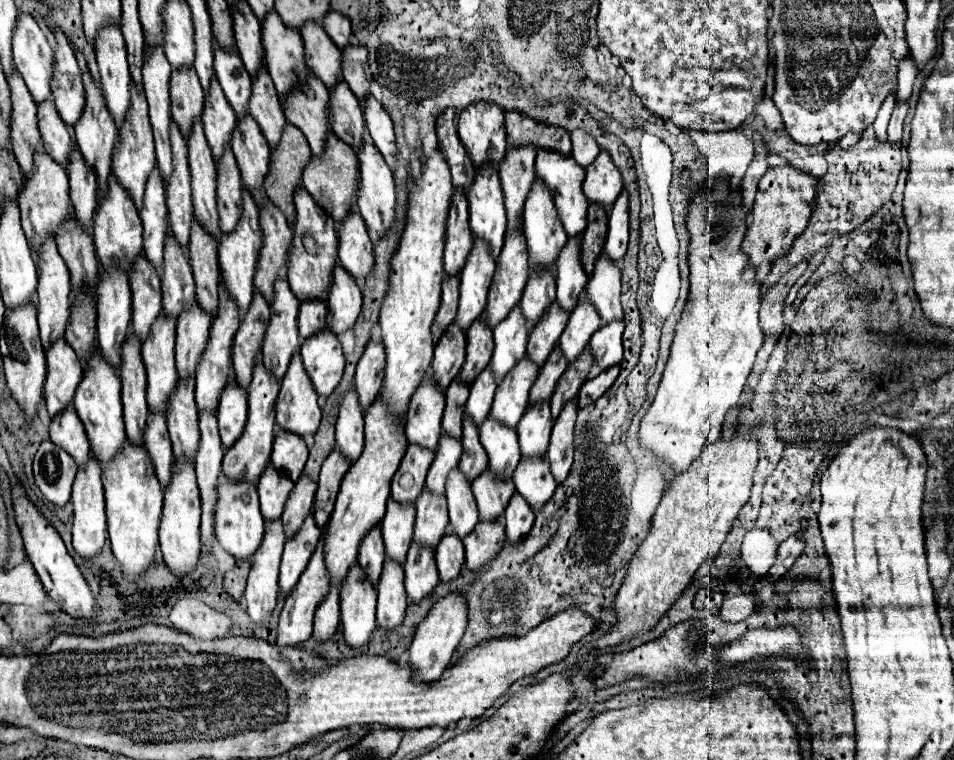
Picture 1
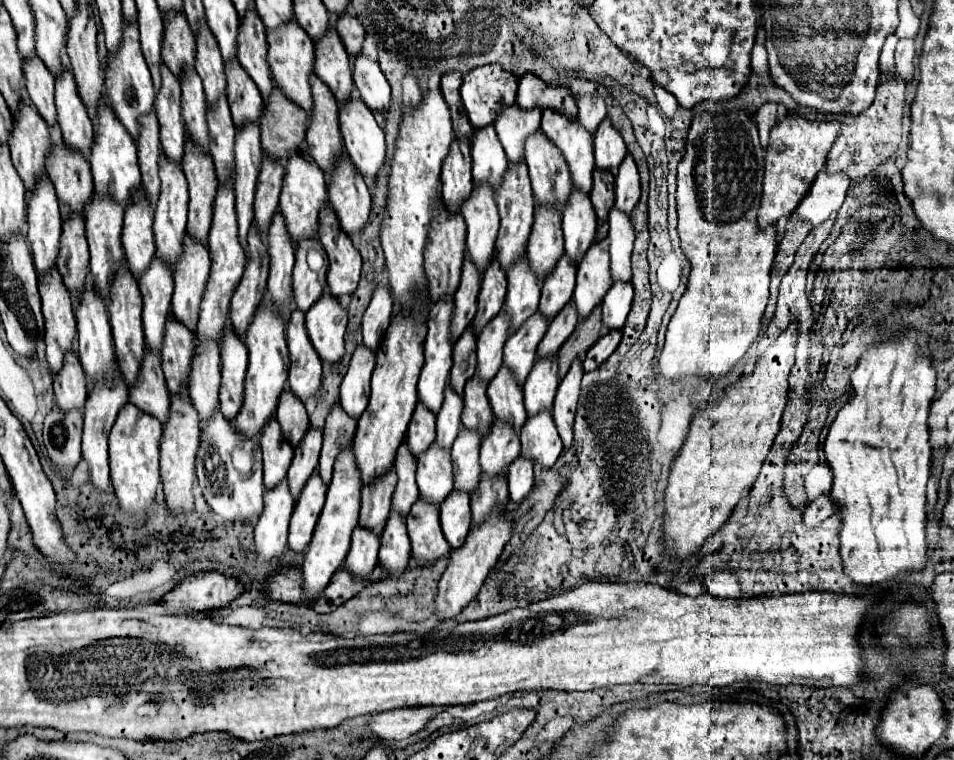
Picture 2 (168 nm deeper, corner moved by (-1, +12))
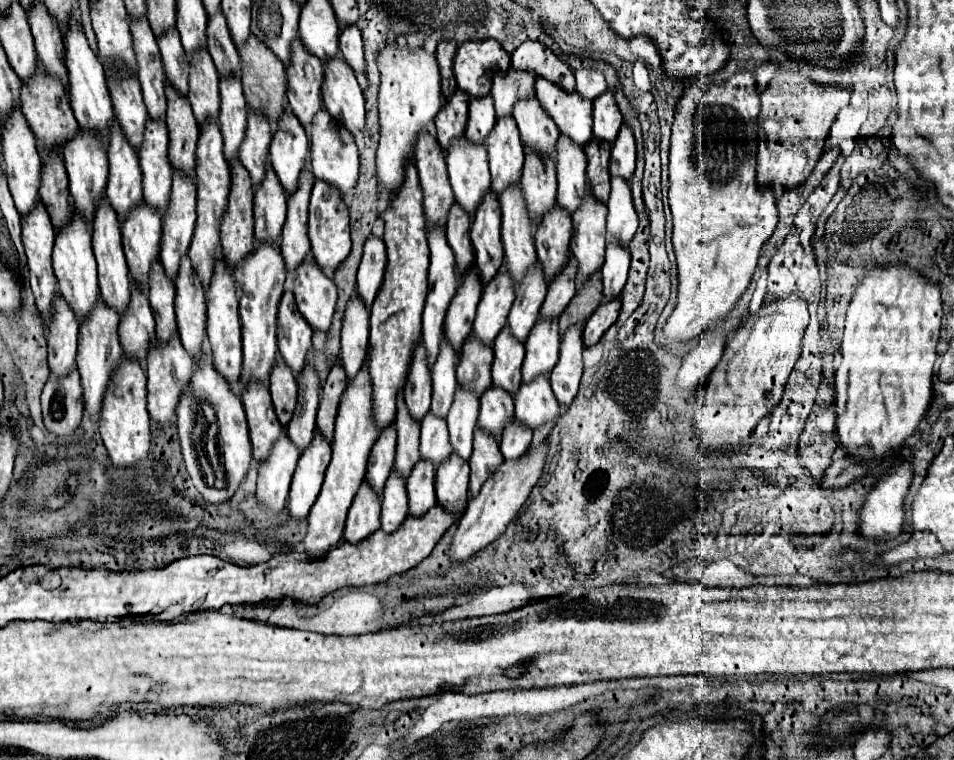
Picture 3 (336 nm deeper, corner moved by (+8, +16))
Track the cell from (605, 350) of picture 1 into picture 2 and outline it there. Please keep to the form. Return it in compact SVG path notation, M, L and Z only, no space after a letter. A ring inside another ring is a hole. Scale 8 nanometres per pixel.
M613 282L609 292L603 298L603 324L605 328L623 328L625 318L631 310L633 286L631 282Z

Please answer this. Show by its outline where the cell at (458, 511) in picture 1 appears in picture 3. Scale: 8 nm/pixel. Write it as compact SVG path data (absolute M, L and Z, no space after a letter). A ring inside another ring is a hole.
M456 390L454 404L448 412L448 432L450 432L450 444L454 454L462 456L462 460L468 460L472 454L472 434L478 420L478 396L472 392Z

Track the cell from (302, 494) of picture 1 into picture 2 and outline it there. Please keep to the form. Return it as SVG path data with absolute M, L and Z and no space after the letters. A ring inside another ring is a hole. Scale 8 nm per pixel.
M311 426L307 430L307 434L303 436L303 440L299 442L299 446L295 448L295 456L289 466L289 474L287 474L293 498L297 498L301 494L307 478L315 472L315 468L319 464L321 438L323 438L323 432L319 428Z

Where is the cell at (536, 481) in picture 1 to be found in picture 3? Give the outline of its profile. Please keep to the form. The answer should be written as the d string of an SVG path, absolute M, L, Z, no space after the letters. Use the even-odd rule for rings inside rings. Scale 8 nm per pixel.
M538 376L536 380L522 384L518 394L514 396L514 404L516 422L530 430L550 426L560 414L560 406L552 394L550 380L546 376Z

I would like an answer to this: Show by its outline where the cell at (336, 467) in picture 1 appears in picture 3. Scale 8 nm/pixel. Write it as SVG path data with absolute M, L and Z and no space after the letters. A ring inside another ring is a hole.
M336 364L330 374L328 380L322 388L322 398L320 398L320 406L318 406L318 416L316 416L316 428L318 432L324 436L326 442L332 442L332 430L334 430L334 420L338 414L338 406L340 406L340 398L346 390L346 374L342 370L340 364Z

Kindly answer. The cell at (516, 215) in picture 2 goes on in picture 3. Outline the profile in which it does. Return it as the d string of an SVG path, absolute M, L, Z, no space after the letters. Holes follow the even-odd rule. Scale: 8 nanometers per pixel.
M502 118L496 122L494 130L486 138L492 192L500 196L506 188L516 184L522 174L524 148L520 144L520 134L514 118Z

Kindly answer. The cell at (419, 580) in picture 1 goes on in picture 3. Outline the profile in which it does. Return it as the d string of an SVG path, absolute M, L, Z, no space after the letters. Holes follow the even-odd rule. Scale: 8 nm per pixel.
M420 460L412 474L406 480L408 492L408 514L410 516L424 516L430 508L436 506L436 492L434 492L434 466Z

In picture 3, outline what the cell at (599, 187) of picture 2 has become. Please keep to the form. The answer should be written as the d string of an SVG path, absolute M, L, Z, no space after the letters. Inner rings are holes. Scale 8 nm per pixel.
M590 140L590 144L586 144L584 152L586 152L586 158L588 158L586 176L588 176L588 182L590 182L590 192L598 202L606 204L608 192L610 192L610 174L608 174L610 144Z

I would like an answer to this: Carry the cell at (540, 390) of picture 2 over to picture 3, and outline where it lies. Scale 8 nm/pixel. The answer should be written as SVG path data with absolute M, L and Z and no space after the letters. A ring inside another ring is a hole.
M538 320L524 348L526 358L522 366L522 382L532 382L536 376L548 376L558 364L560 354L558 320Z

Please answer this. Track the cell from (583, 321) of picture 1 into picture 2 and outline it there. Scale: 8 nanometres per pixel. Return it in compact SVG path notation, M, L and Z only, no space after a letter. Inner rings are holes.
M607 238L589 246L589 252L579 262L577 286L573 292L579 318L587 314L603 300L607 288L611 288L611 268L609 268L609 244Z

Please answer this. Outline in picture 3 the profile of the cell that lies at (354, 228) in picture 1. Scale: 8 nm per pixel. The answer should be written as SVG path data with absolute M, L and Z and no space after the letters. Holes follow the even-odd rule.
M326 110L318 112L318 116L314 118L312 136L310 136L310 166L312 166L314 178L334 186L342 198L348 198L350 192L356 188L360 172L358 172L358 150L356 150L354 138L346 128L334 124L334 120Z

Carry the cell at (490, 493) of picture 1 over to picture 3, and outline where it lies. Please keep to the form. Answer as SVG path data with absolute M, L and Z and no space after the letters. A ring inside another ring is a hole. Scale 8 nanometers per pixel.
M490 386L490 390L486 390L484 396L480 398L478 428L486 434L492 434L500 442L502 432L512 416L514 416L512 396L508 392L504 392L502 388Z

